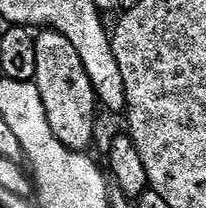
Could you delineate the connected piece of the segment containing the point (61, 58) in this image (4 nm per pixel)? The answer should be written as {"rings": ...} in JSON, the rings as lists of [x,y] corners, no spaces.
{"rings":[[[45,29],[36,34],[35,75],[39,99],[43,99],[43,111],[47,111],[47,123],[55,131],[55,139],[63,143],[72,153],[86,152],[93,141],[93,132],[97,129],[99,102],[97,92],[79,59],[79,51],[61,33]]]}

